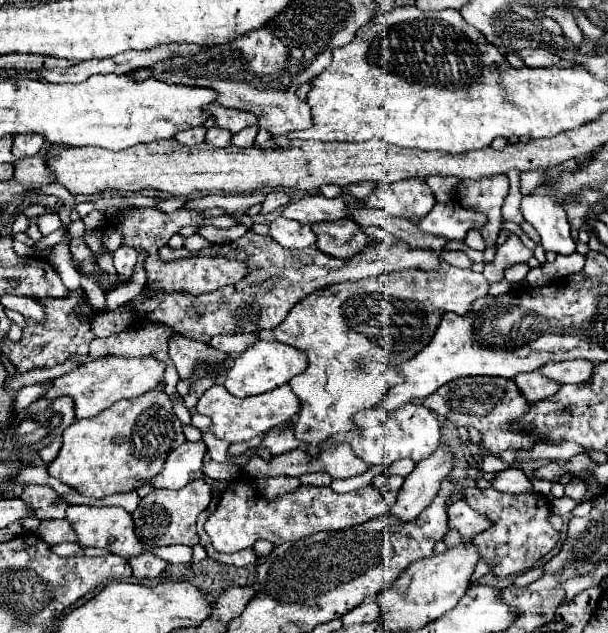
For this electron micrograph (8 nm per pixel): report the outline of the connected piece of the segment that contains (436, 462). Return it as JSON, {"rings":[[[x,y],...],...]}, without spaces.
{"rings":[[[441,444],[429,458],[415,464],[415,470],[405,478],[403,488],[397,496],[397,502],[389,508],[399,520],[415,520],[427,504],[435,498],[441,480],[453,470],[453,450],[447,444]]]}

